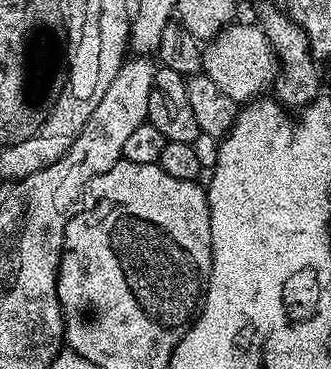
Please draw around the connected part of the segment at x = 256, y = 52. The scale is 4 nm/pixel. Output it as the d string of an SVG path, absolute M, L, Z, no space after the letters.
M232 23L219 32L217 38L201 52L201 70L216 85L220 93L228 93L232 101L245 105L255 97L261 96L266 86L268 88L275 82L280 68L278 61L271 49L271 45L261 26L257 24Z

